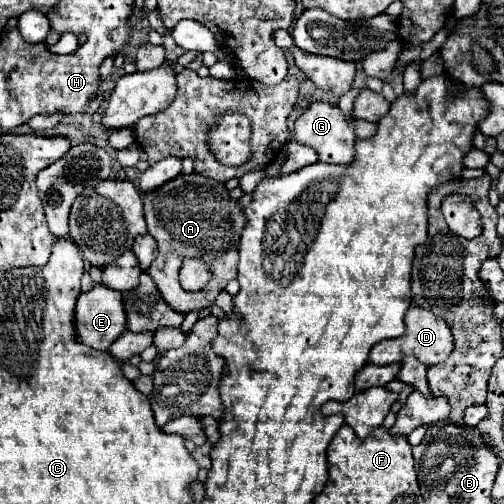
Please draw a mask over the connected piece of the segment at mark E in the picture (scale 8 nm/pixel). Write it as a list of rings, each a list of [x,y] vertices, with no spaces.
[[[97,284],[93,290],[81,294],[75,306],[75,330],[77,330],[77,342],[95,350],[107,350],[125,332],[125,310],[121,292]]]

